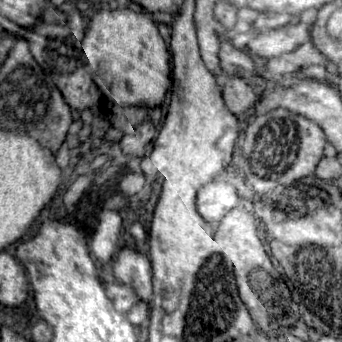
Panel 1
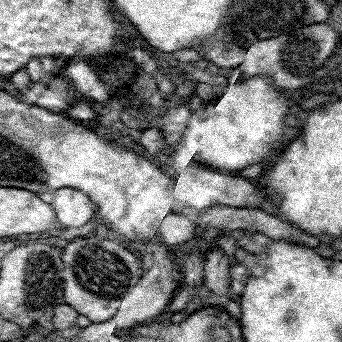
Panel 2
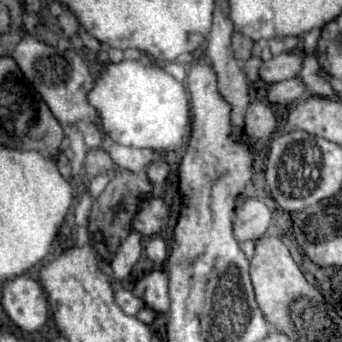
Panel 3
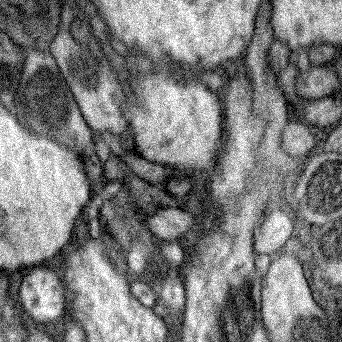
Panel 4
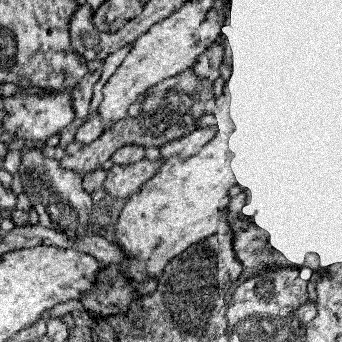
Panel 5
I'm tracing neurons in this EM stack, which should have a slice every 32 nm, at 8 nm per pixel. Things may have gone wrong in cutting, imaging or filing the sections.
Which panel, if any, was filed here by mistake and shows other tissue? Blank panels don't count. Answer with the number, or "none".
5

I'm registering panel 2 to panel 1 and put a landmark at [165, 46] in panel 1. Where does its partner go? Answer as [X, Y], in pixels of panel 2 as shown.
[240, 168]

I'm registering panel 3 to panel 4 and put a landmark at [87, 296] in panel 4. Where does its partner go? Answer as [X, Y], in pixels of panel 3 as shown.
[69, 306]

